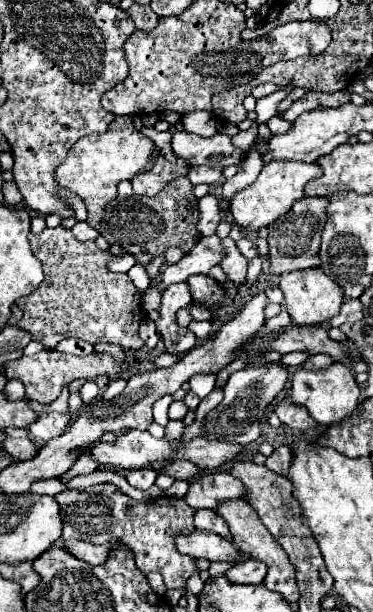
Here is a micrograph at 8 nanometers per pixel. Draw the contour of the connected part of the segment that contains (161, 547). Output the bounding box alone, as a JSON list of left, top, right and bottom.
[56,483,198,589]

